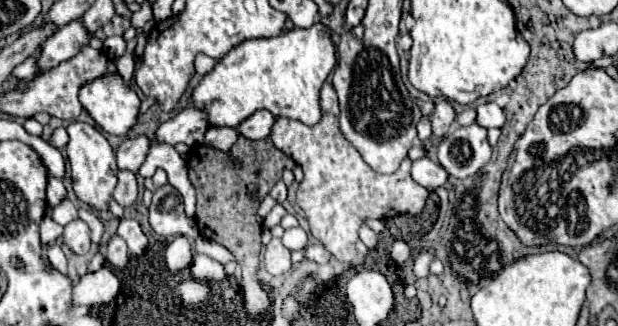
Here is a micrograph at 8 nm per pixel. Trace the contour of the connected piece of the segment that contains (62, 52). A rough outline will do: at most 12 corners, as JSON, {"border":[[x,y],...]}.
{"border":[[80,19],[48,37],[38,55],[44,73],[88,43]]}

